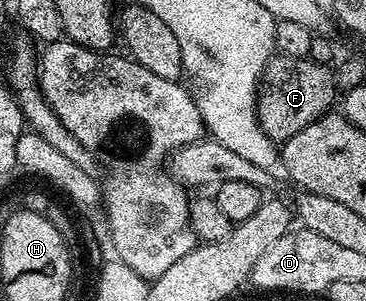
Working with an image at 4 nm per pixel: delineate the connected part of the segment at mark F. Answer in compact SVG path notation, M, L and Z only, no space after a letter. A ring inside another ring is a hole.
M274 55L268 62L261 79L262 88L256 97L256 110L262 130L276 144L282 144L322 118L334 106L339 89L334 71L310 58L293 58Z

